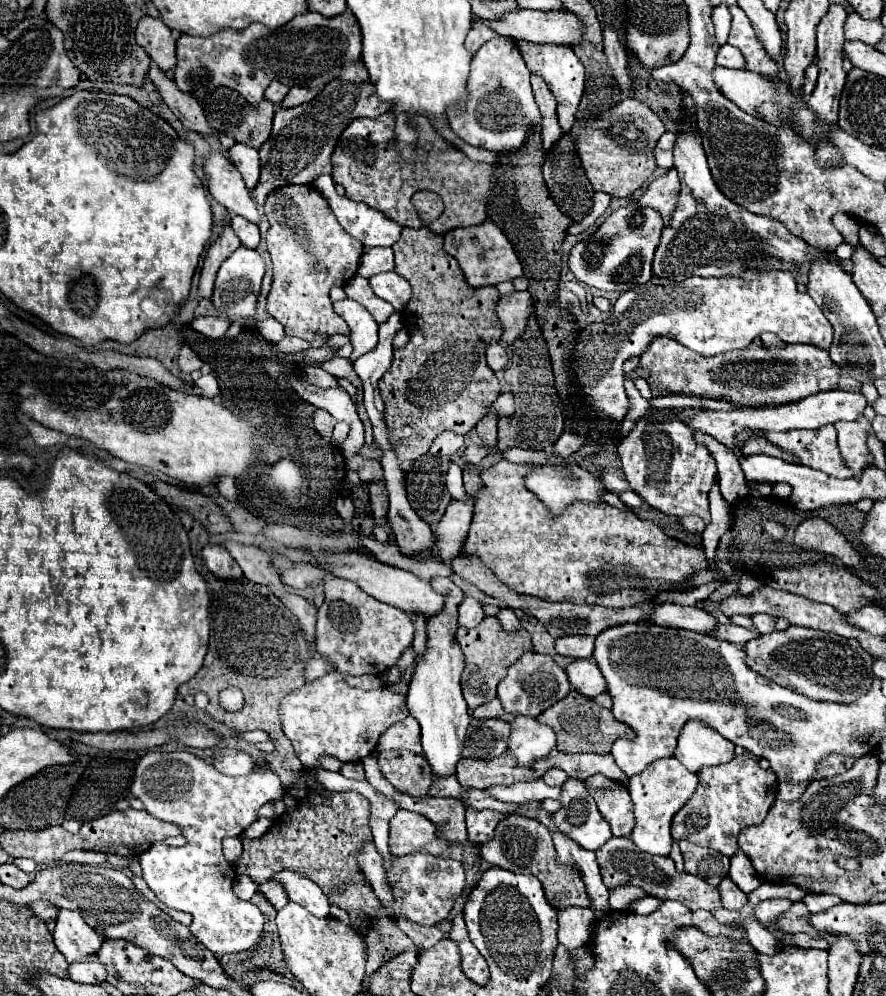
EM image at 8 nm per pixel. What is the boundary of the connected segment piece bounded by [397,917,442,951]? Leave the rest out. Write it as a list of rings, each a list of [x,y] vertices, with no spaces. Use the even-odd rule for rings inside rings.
[[[400,917],[397,920],[397,925],[412,939],[414,945],[422,951],[422,949],[430,949],[432,945],[436,945],[440,939],[442,939],[442,931],[432,925],[432,927],[426,927],[426,925],[416,925],[404,917]]]

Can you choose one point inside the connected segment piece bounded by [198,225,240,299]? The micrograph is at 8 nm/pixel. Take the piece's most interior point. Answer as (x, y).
(227, 243)

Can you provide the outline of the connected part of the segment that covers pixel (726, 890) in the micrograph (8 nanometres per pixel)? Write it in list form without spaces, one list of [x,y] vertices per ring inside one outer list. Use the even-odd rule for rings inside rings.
[[[730,877],[722,879],[722,883],[718,885],[718,891],[720,891],[720,897],[722,897],[722,907],[724,909],[738,911],[738,909],[742,909],[748,903],[746,893],[740,891],[740,887]]]

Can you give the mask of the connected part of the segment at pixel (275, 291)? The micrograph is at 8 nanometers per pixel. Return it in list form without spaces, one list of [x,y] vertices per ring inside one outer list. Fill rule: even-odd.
[[[284,185],[282,189],[274,189],[266,197],[264,215],[270,221],[266,243],[268,243],[270,259],[274,265],[274,281],[272,281],[272,289],[270,289],[268,305],[266,305],[268,313],[284,325],[286,335],[302,337],[306,341],[310,341],[316,333],[348,335],[350,329],[346,321],[334,313],[328,291],[334,285],[344,285],[346,281],[350,281],[350,277],[356,275],[360,257],[364,253],[362,243],[340,227],[326,199],[312,185]]]

